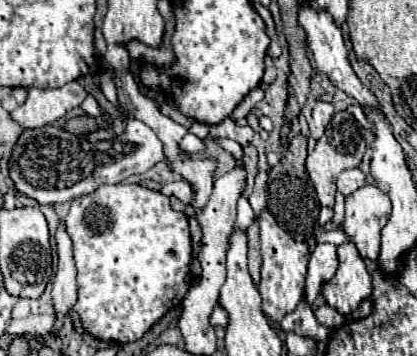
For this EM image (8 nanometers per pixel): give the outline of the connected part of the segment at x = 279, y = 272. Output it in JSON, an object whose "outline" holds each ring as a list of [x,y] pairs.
{"outline":[[[268,209],[260,213],[258,225],[260,225],[260,251],[262,251],[262,281],[258,285],[258,291],[262,295],[262,311],[270,319],[280,321],[286,313],[292,313],[302,299],[304,279],[308,271],[308,245],[296,243],[276,223],[276,219]]]}

